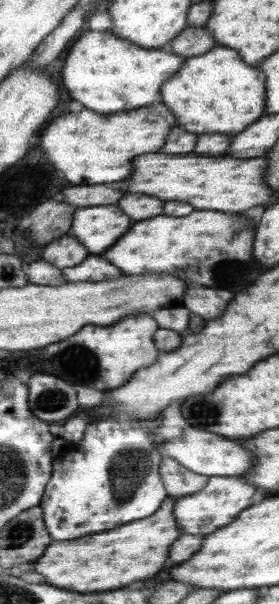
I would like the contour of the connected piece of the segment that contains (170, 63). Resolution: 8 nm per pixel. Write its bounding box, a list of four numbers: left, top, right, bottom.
[61,30,185,112]

